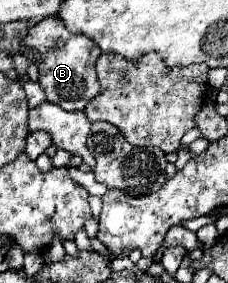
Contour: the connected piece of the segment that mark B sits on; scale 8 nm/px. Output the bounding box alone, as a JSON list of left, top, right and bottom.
[22,17,100,111]

